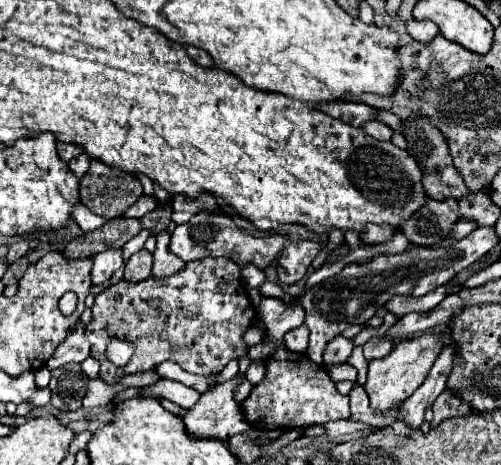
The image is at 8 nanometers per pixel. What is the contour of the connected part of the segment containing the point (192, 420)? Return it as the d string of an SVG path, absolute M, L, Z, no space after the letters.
M239 372L239 374L235 374L231 380L221 382L221 384L215 384L209 392L201 394L199 402L197 402L191 410L185 410L185 408L181 408L181 406L169 402L169 400L163 400L161 404L163 404L169 412L181 416L183 422L185 422L185 426L187 426L187 430L189 430L193 436L227 440L227 438L231 438L231 436L235 436L235 434L243 434L243 432L247 432L247 430L251 428L251 424L249 424L247 420L243 420L243 416L241 416L243 412L241 412L239 404L237 404L235 398L233 398L235 392L237 392L237 386L239 386L243 380L245 380L245 374Z

